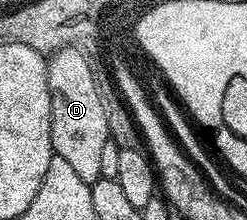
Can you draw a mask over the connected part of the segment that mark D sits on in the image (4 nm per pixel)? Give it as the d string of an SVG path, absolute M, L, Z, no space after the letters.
M64 47L50 54L47 82L51 92L51 148L54 156L65 159L87 185L101 177L101 151L111 132L107 126L107 105L99 94L95 73L79 47Z

